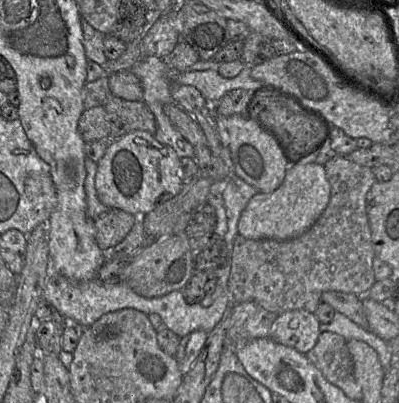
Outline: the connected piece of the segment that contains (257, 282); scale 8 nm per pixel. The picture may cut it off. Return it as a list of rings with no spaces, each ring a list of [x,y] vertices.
[[[336,155],[324,167],[331,188],[330,200],[318,220],[305,233],[290,240],[252,240],[240,234],[236,235],[228,277],[232,305],[255,302],[275,314],[298,309],[314,313],[321,302],[321,295],[326,291],[353,293],[362,297],[374,285],[376,279],[373,272],[373,259],[376,255],[371,241],[366,197],[376,182],[375,175],[371,168],[359,165],[346,156]]]

